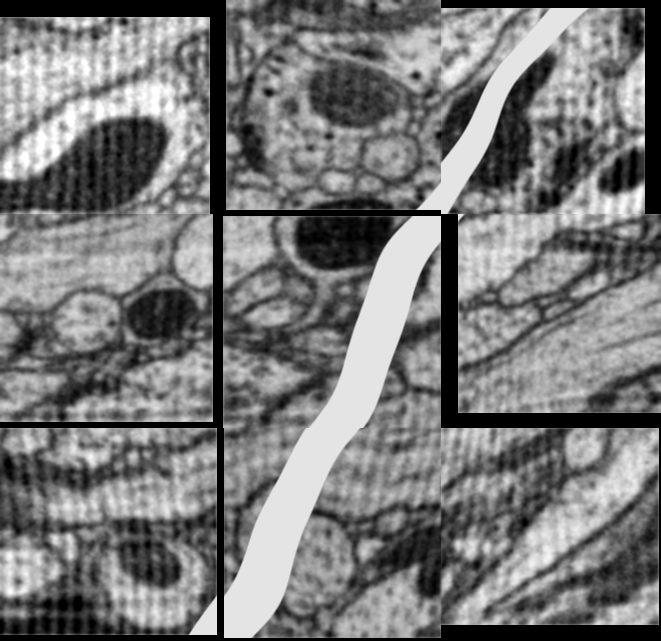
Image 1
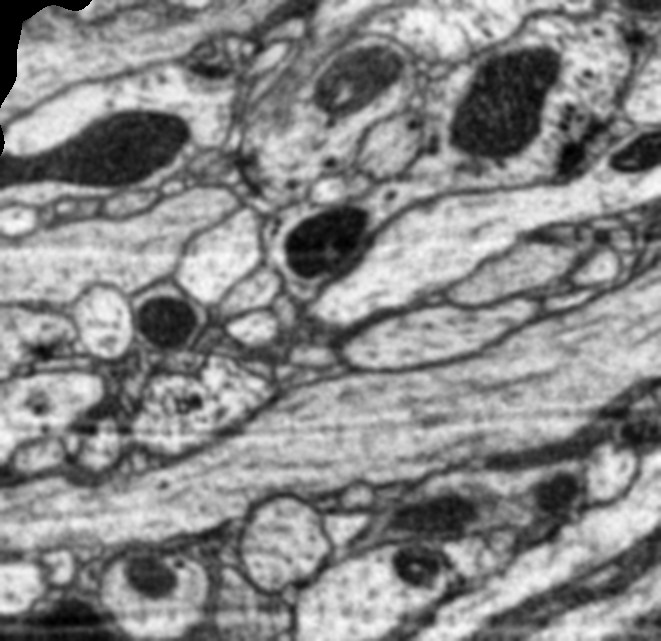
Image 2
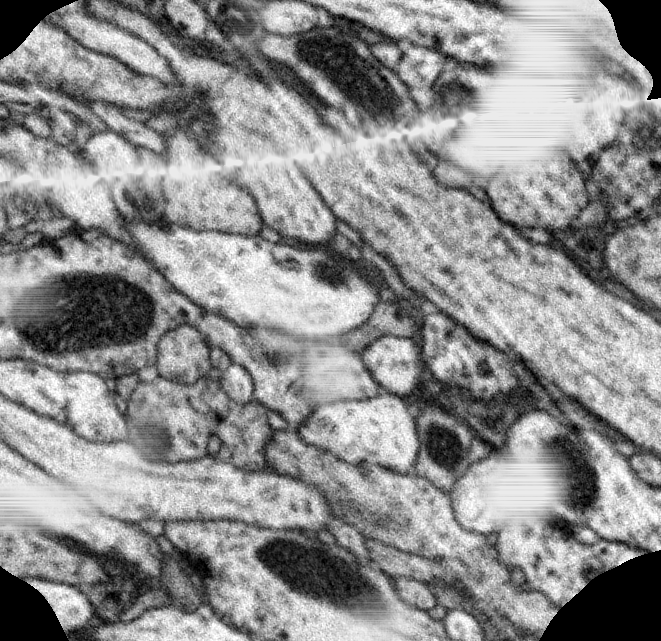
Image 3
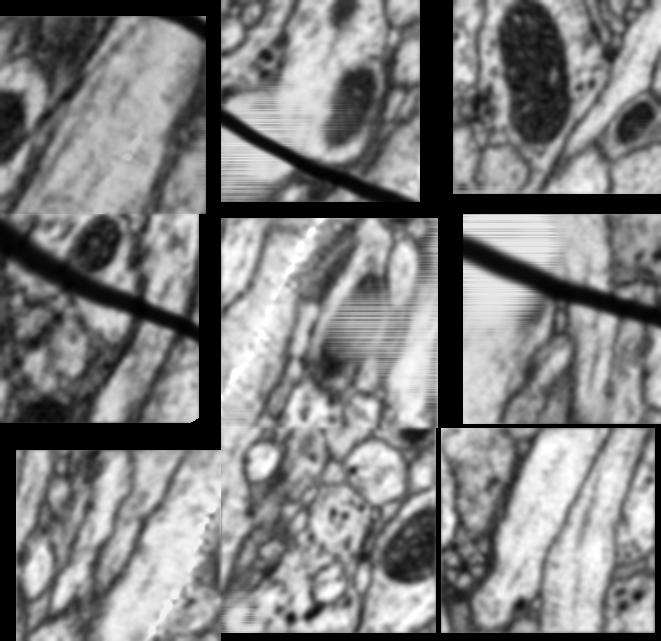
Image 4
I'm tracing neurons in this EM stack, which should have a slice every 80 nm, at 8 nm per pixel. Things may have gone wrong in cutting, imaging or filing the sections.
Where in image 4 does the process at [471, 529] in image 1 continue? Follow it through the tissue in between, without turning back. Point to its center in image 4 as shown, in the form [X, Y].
[362, 416]

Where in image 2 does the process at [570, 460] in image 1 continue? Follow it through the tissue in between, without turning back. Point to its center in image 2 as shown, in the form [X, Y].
[610, 469]

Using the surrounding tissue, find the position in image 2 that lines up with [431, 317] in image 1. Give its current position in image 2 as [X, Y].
[367, 303]

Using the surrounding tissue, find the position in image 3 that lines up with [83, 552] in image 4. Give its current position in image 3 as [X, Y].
[94, 104]

